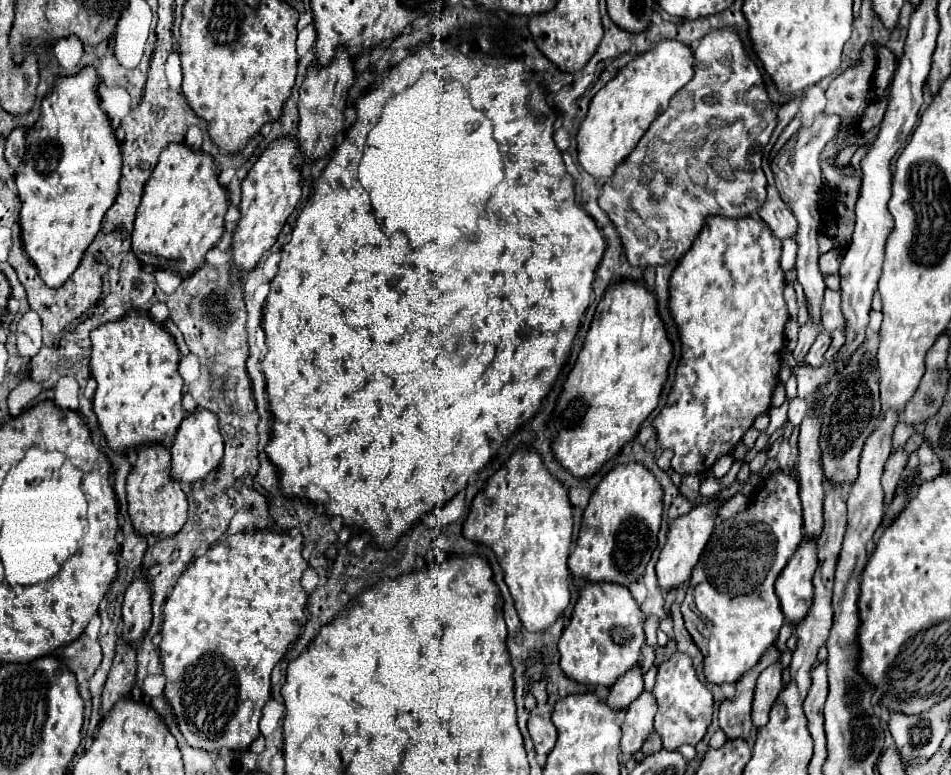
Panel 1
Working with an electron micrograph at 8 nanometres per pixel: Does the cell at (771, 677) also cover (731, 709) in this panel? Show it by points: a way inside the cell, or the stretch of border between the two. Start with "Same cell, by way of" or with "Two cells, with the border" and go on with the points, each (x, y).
Two cells, with the border (754, 728), (751, 720), (751, 708), (757, 678), (765, 668), (777, 662)

